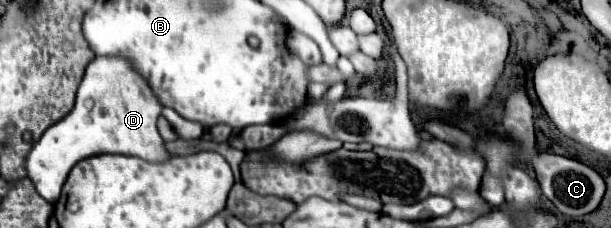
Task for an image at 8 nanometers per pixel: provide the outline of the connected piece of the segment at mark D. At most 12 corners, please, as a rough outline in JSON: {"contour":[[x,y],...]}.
{"contour":[[121,55],[95,57],[73,111],[27,157],[59,199],[91,155],[169,157],[161,101]]}

